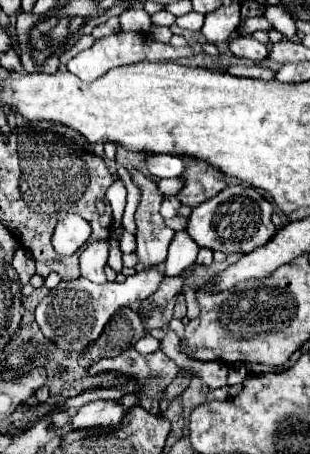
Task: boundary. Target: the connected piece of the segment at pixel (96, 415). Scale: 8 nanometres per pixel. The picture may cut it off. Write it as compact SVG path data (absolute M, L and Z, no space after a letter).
M91 401L87 405L83 405L77 415L73 415L71 419L71 427L73 429L81 429L81 427L115 427L121 423L125 415L125 409L119 401Z

